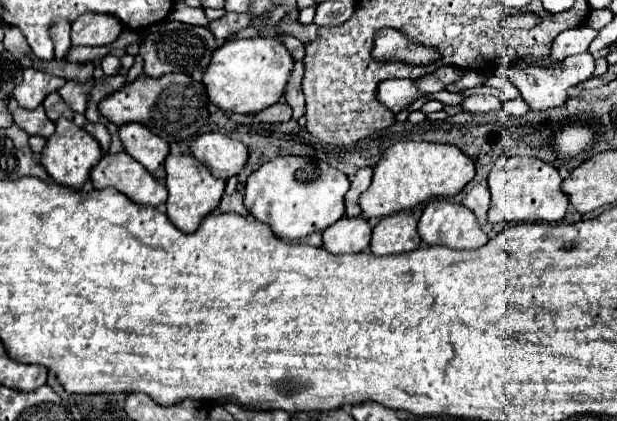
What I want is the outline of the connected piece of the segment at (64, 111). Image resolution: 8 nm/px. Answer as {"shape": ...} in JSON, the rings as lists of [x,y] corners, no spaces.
{"shape":[[[50,93],[46,99],[44,99],[44,109],[46,109],[46,115],[56,121],[58,117],[66,117],[66,119],[72,119],[74,113],[70,111],[70,107],[66,107],[66,103],[60,99],[58,93]]]}

